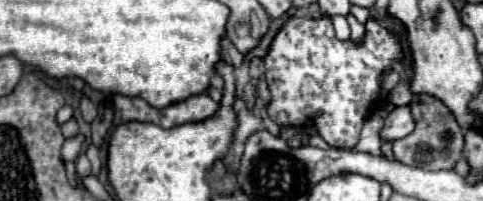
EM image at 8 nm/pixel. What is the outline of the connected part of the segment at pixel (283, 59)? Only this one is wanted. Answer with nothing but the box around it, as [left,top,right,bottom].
[264,16,404,149]

